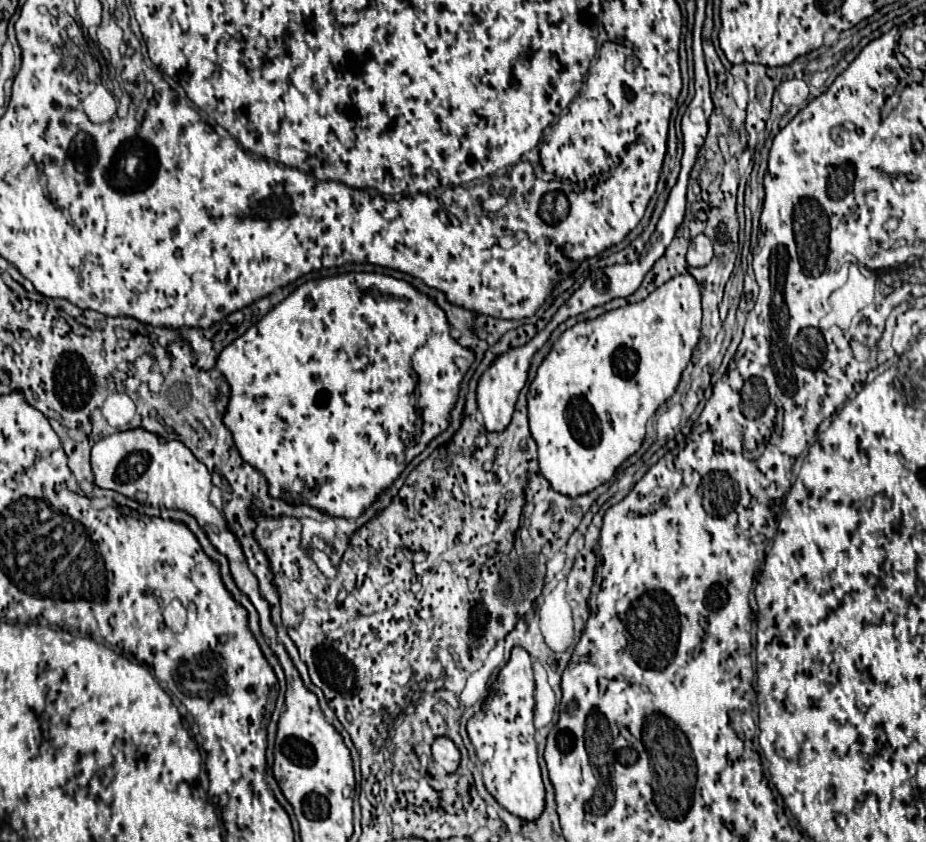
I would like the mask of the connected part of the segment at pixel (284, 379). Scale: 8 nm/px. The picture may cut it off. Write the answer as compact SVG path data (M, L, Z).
M347 273L307 281L297 287L285 301L273 307L261 321L251 325L243 337L235 339L219 355L217 369L227 377L231 385L231 399L227 407L227 417L223 417L223 421L231 429L233 441L241 457L247 463L255 465L255 469L259 469L267 477L273 497L283 497L291 503L309 503L333 517L355 519L375 501L375 497L383 489L387 489L399 477L399 473L409 463L409 457L413 459L415 455L419 455L435 435L447 429L449 413L457 401L461 379L471 367L473 359L475 355L471 355L469 349L451 339L449 323L443 309L439 309L433 299L419 293L407 281L379 273Z

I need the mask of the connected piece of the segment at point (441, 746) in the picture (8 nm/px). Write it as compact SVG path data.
M435 737L433 745L431 745L431 751L433 751L433 759L449 773L457 771L459 767L459 749L455 747L455 743L447 737Z

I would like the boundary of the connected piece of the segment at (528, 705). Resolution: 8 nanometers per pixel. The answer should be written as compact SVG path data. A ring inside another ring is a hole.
M513 647L511 657L507 665L499 671L497 679L491 685L491 691L481 707L479 713L475 713L467 721L467 733L469 739L475 747L477 753L477 765L483 773L483 781L487 791L509 811L515 813L517 817L523 819L535 819L543 811L545 805L545 787L541 781L541 769L537 761L537 743L535 743L535 727L533 727L533 689L535 689L535 679L533 679L533 669L531 669L531 659L529 653L523 647Z

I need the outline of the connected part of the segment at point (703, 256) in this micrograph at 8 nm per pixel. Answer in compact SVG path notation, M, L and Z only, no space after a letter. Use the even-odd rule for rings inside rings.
M697 235L691 239L689 251L687 251L687 263L691 267L703 267L713 259L713 245L707 235Z

